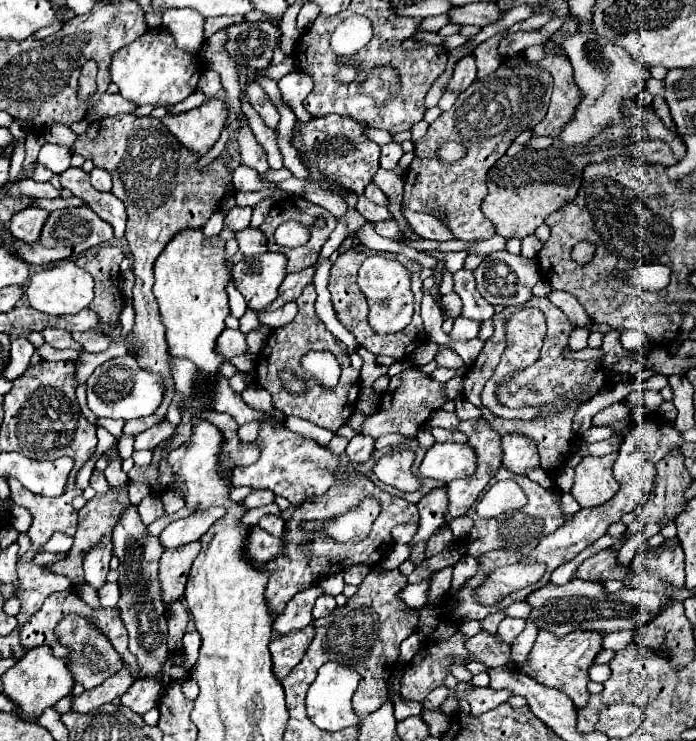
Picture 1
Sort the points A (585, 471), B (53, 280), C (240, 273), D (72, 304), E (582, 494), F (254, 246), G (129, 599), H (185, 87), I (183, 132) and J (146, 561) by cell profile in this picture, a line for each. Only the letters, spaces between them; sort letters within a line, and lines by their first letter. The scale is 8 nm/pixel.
A E
B D
C
F
G J
H
I

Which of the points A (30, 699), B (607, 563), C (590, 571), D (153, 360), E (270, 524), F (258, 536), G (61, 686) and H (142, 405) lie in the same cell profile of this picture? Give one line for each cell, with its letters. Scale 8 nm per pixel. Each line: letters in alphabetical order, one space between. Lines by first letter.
A G
B C
D
E
F
H

